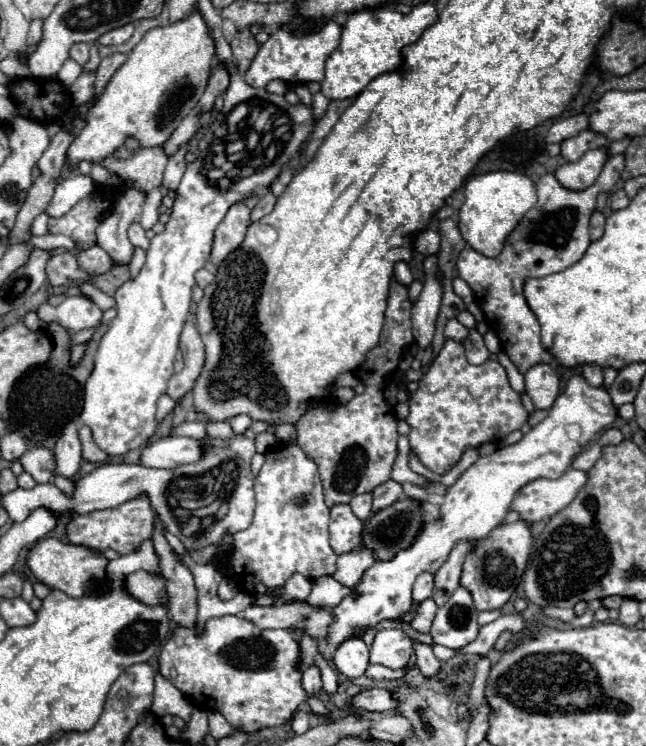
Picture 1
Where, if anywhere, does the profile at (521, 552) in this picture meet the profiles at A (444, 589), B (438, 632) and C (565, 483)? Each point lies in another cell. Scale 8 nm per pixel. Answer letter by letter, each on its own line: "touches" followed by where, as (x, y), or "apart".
A: touches (463, 563)
B: touches (471, 597)
C: touches (526, 521)

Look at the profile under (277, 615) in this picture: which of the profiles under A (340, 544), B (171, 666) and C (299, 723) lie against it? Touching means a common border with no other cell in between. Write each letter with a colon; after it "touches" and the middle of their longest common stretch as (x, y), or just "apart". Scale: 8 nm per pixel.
A: apart
B: touches (260, 627)
C: apart

